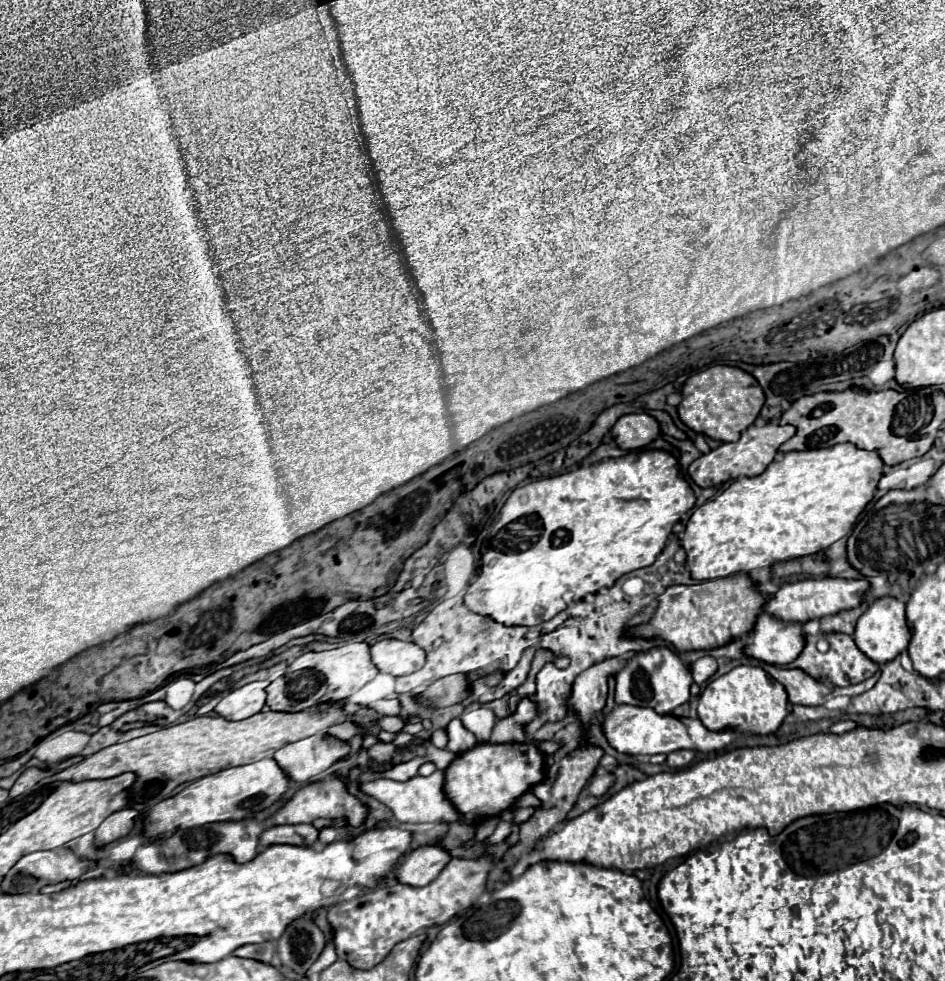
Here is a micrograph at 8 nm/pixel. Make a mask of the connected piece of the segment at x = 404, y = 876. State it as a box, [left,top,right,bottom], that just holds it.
[396,845,452,887]

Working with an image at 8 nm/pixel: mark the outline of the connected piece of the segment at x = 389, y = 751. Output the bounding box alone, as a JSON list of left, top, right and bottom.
[368,743,396,763]

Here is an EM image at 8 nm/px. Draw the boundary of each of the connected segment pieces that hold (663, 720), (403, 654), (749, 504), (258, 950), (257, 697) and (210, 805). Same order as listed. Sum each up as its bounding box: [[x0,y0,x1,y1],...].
[[604,705,738,755],[370,639,424,675],[682,443,882,581],[234,943,274,963],[214,681,270,721],[144,759,290,839]]

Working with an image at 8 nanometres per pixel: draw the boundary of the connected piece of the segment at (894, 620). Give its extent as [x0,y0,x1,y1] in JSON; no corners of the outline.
[854,597,910,663]

